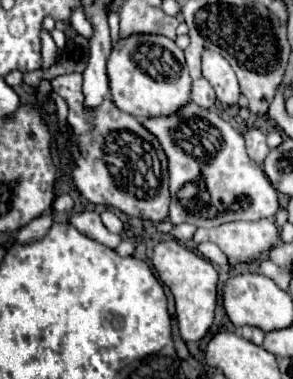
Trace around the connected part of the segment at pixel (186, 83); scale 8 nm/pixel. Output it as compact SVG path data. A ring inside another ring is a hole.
M130 36L118 40L108 58L108 78L114 104L138 120L172 116L190 102L192 80L186 70L184 52L166 36Z

